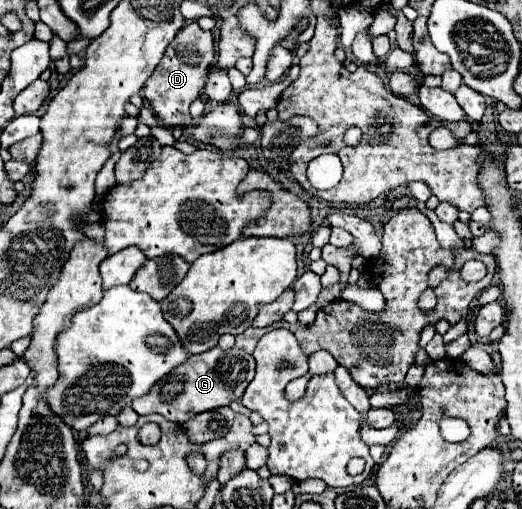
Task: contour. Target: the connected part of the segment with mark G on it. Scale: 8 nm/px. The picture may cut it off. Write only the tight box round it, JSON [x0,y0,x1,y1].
[132,347,256,423]

